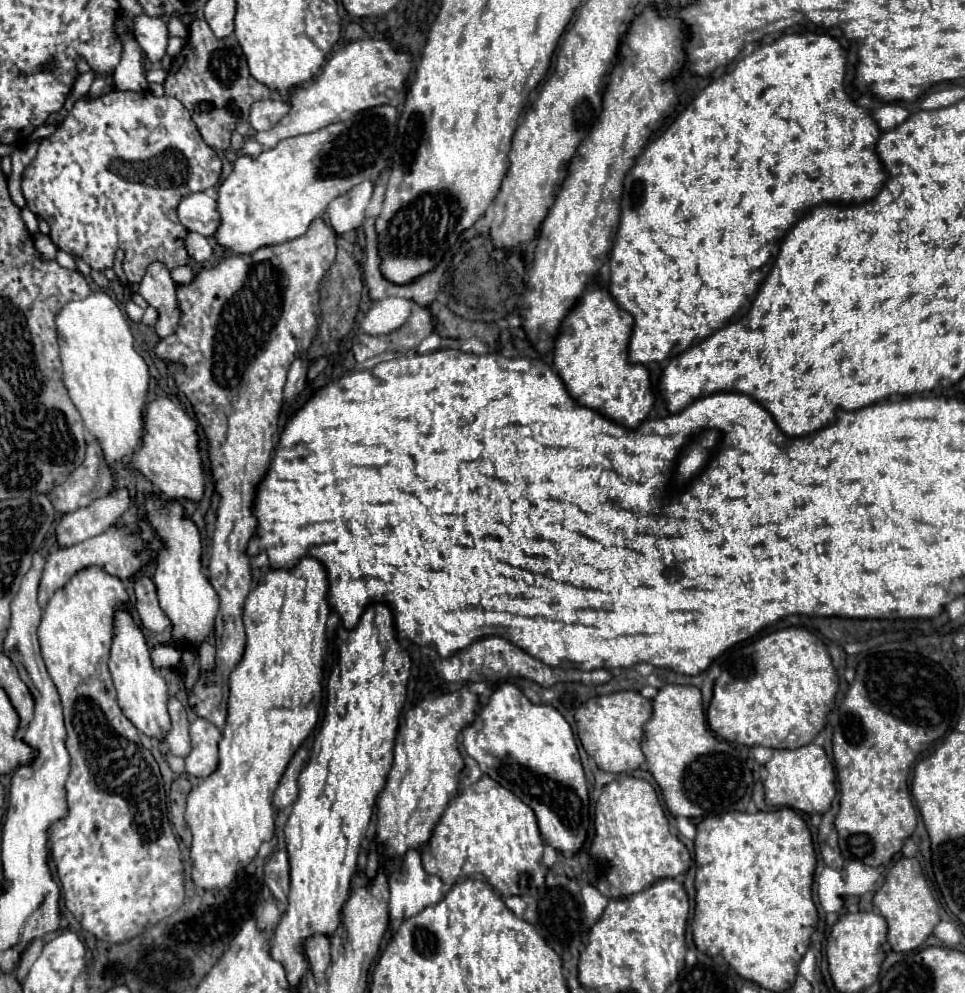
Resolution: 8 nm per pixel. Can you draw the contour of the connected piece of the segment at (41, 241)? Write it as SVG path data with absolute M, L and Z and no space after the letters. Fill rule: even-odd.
M36 232L32 238L34 238L34 248L38 250L40 258L46 258L46 260L54 260L56 258L56 246L52 244L50 236L44 236L44 234Z

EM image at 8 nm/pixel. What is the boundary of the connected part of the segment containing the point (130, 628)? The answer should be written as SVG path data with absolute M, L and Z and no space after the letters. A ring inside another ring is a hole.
M122 610L114 618L114 640L110 652L110 672L114 680L114 688L118 692L118 706L122 708L124 716L148 738L164 740L170 730L170 716L166 710L168 692L164 678L154 670L150 660L150 650L146 646L144 634L136 628L132 614Z

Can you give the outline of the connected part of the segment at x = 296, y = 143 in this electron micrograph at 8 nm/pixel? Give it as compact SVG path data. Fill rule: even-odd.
M390 106L370 108L346 122L330 124L312 134L286 138L276 148L262 152L258 158L236 158L230 176L218 188L216 208L220 214L220 226L212 236L214 242L234 254L252 254L262 246L274 246L302 236L308 230L310 222L326 212L328 204L334 198L346 194L352 186L364 180L376 180L380 176L394 152L396 120L396 110Z

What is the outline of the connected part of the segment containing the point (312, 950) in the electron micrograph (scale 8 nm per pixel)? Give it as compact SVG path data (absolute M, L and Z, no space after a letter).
M312 936L306 942L306 954L310 964L330 964L330 948L332 942L328 936Z

